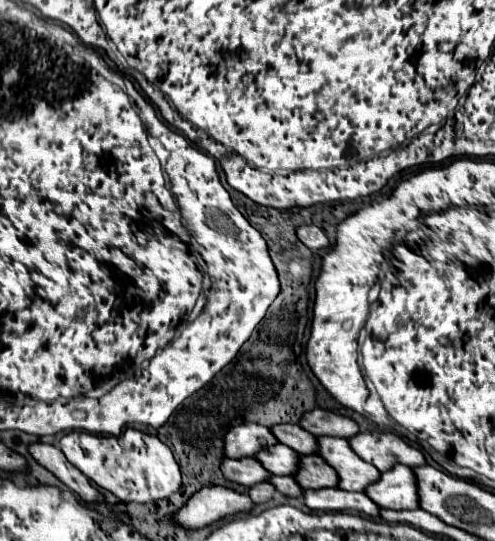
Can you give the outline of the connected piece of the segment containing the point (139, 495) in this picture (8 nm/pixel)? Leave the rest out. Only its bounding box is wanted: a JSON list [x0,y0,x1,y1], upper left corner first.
[59,428,181,502]

